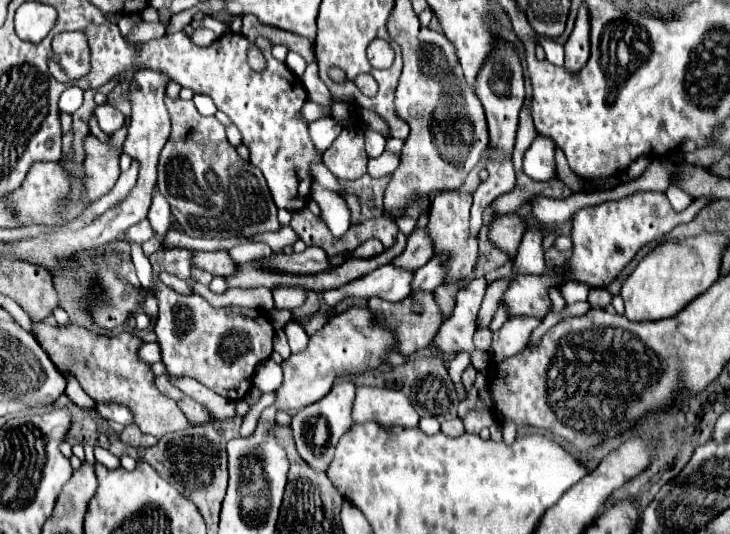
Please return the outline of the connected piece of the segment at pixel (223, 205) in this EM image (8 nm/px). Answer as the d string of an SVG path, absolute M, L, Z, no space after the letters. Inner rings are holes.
M165 94L164 102L172 120L172 132L160 152L158 182L160 194L168 200L174 220L186 226L188 234L196 236L224 232L226 238L232 238L280 230L276 204L264 176L256 170L242 172L246 162L228 142L224 126L216 118L200 116L192 100L174 100Z

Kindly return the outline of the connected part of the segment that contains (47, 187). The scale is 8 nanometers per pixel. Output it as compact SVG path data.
M36 162L32 170L28 170L24 184L12 194L12 206L16 212L18 226L58 226L66 224L58 216L58 198L70 192L72 180L58 168L56 162Z

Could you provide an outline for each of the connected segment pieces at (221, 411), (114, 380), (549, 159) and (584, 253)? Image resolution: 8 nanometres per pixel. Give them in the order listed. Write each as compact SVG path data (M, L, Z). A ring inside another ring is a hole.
M168 374L168 380L174 382L174 386L178 390L182 390L184 394L188 394L190 398L194 398L196 402L200 402L210 414L212 414L212 422L226 422L234 418L234 402L220 398L218 394L214 394L212 390L208 390L206 386L202 386L200 382L196 382L194 378L174 378L172 374Z
M34 322L34 330L36 330L40 346L48 352L50 360L56 364L58 370L72 372L76 376L76 380L80 382L82 390L94 402L112 400L112 402L120 402L120 404L128 406L136 424L146 434L152 434L160 440L168 432L182 432L182 430L194 426L184 416L184 412L178 408L176 402L172 402L170 398L166 398L164 394L160 394L156 390L154 374L152 374L150 366L140 362L140 358L136 358L136 350L142 342L138 336L122 332L118 336L106 338L106 336L94 334L94 332L74 326L74 324L70 324L66 328L58 328L58 326L54 328L54 326L46 326L42 322L40 324Z
M542 134L536 136L536 142L524 152L524 162L522 170L526 176L532 180L550 180L556 174L556 164L554 164L554 142Z
M634 192L622 200L608 200L598 206L582 208L572 218L574 254L566 264L568 272L564 276L584 282L590 288L608 286L642 246L646 246L650 240L666 236L672 228L676 228L676 216L678 226L688 224L710 200L712 198L702 196L694 200L686 210L676 214L664 192Z

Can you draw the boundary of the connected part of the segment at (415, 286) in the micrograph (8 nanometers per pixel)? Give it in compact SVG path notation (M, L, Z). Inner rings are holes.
M432 258L428 264L424 264L420 270L414 272L414 280L410 284L410 296L414 292L434 292L436 286L440 286L440 278L444 278L444 270L440 270L440 258Z

